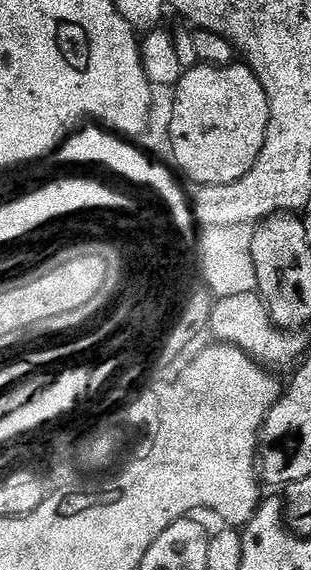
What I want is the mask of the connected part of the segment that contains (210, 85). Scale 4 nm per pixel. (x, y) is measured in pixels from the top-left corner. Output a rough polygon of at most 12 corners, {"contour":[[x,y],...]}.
{"contour":[[243,62],[197,64],[174,89],[175,167],[238,182],[270,122]]}

